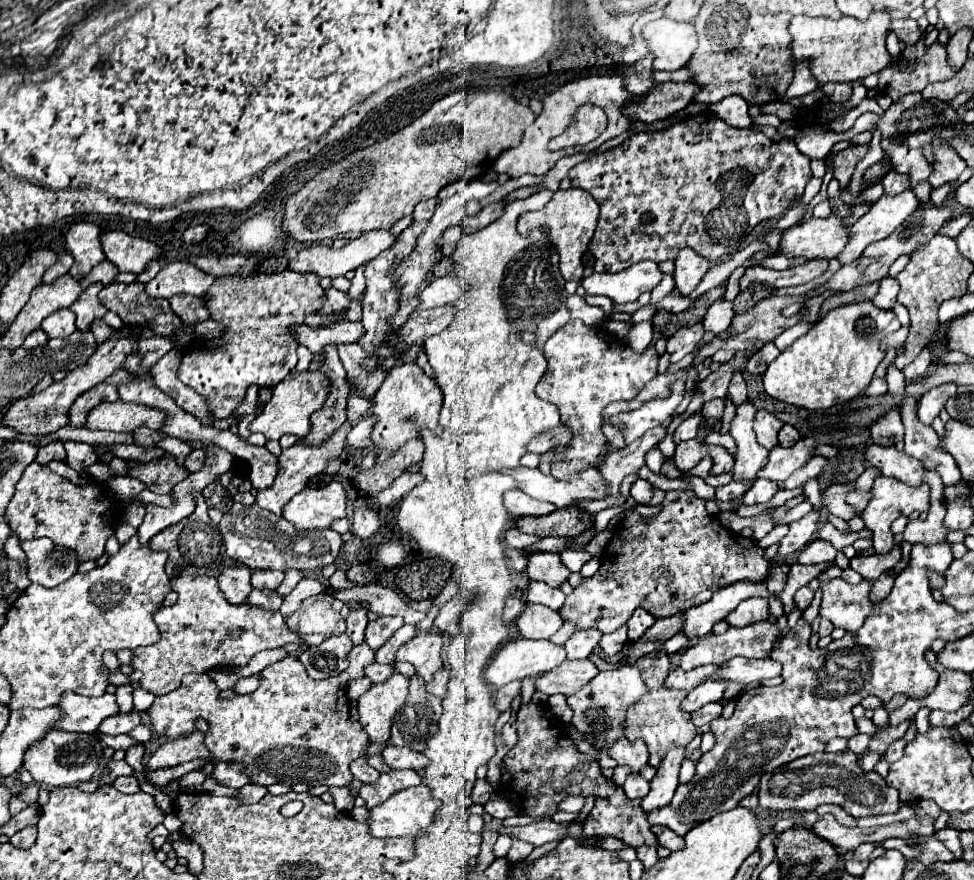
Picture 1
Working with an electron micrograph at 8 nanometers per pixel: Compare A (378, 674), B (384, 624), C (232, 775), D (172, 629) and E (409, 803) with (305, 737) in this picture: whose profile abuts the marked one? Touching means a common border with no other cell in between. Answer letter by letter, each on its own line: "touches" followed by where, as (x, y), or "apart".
A: touches (365, 666)
B: touches (369, 645)
C: touches (238, 764)
D: touches (180, 681)
E: apart

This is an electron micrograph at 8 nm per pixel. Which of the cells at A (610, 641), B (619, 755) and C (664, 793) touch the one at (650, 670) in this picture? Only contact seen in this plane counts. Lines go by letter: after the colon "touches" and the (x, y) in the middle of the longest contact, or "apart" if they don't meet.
A: apart
B: touches (642, 742)
C: touches (666, 751)

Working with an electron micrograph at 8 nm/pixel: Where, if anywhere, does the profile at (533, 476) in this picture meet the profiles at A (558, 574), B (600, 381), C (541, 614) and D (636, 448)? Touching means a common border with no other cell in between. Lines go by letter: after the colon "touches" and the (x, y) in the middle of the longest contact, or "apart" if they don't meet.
A: apart
B: touches (571, 474)
C: apart
D: touches (602, 495)

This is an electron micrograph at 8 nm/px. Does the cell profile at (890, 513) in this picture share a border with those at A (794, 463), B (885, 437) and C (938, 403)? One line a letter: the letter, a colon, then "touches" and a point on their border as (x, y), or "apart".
A: apart
B: apart
C: apart

